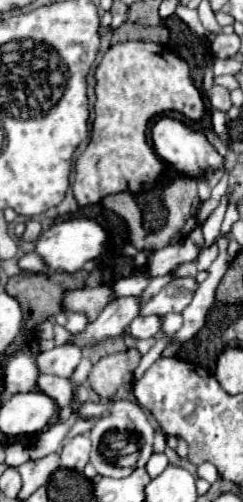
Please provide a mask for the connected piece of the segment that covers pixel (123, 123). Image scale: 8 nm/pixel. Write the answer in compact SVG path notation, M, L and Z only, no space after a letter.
M125 42L115 44L107 50L103 62L97 68L97 102L95 102L95 122L89 146L81 154L75 164L75 180L73 180L73 194L79 206L97 204L105 194L117 192L135 192L135 186L151 186L159 180L163 162L157 158L155 150L147 144L147 124L153 116L175 110L183 112L189 120L201 120L205 114L205 106L201 100L199 90L193 86L189 76L189 66L185 60L177 58L165 46L153 42Z

